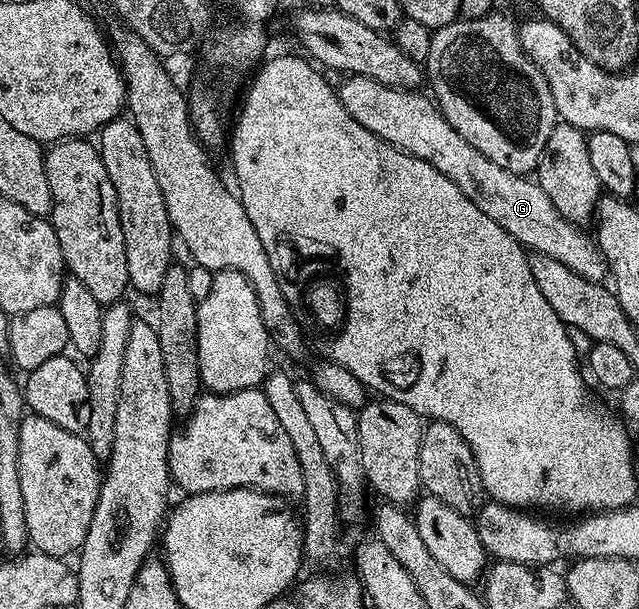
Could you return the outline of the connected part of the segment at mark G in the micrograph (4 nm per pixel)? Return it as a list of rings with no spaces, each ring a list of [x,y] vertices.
[[[350,75],[344,81],[346,83],[339,87],[341,100],[347,113],[351,113],[351,117],[355,121],[359,121],[359,125],[371,129],[371,133],[375,133],[375,137],[379,137],[384,143],[389,143],[397,150],[406,151],[408,155],[414,155],[435,165],[435,169],[439,169],[439,173],[443,173],[443,177],[455,181],[455,185],[459,185],[459,189],[463,189],[463,193],[467,193],[469,200],[479,209],[483,209],[483,213],[487,213],[487,217],[491,217],[491,221],[495,221],[495,225],[499,225],[516,243],[520,243],[530,252],[555,257],[557,261],[563,261],[563,265],[567,265],[569,269],[579,273],[579,277],[592,283],[601,283],[604,280],[604,275],[606,278],[607,264],[603,253],[597,248],[596,242],[590,236],[588,239],[581,232],[584,230],[578,224],[567,221],[567,217],[563,217],[563,213],[559,213],[559,209],[555,209],[555,205],[551,205],[551,197],[547,197],[547,193],[543,193],[543,189],[532,178],[511,173],[511,169],[503,169],[503,165],[495,165],[495,161],[483,157],[483,153],[479,153],[479,149],[475,149],[475,145],[468,143],[446,121],[436,102],[428,94],[420,95],[422,92],[417,89],[388,87],[371,77],[362,75]]]

